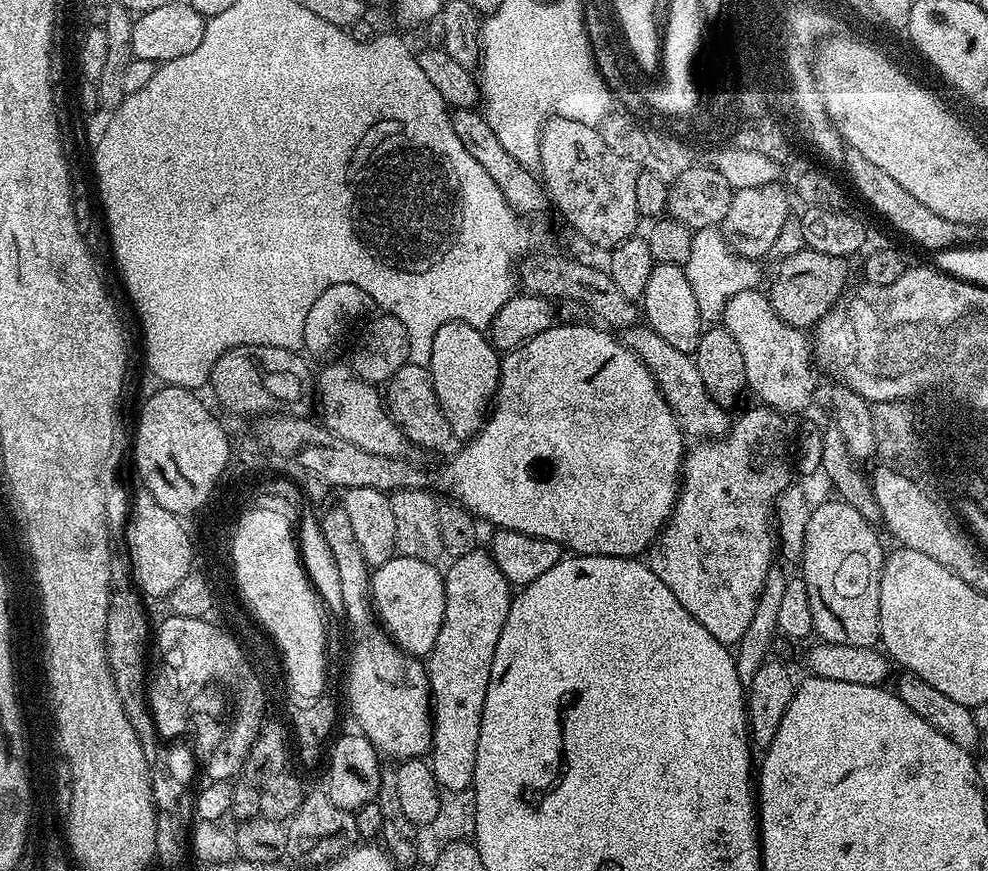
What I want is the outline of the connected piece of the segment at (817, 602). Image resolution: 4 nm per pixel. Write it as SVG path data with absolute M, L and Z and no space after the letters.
M839 498L809 511L802 579L810 594L812 626L823 643L863 648L880 644L880 579L886 548L880 545L875 530L872 522Z

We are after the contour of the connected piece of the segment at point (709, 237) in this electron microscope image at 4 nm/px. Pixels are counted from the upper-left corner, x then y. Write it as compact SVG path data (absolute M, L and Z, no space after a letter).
M719 227L693 231L690 258L682 267L690 282L690 290L694 290L694 302L698 302L698 310L705 321L719 321L724 315L724 303L734 294L761 287L760 268L756 264L759 263L755 259L735 252Z

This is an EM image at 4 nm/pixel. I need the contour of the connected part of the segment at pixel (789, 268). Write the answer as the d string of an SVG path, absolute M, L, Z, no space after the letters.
M803 247L793 256L783 257L779 263L772 276L772 285L766 288L766 295L778 318L782 318L782 322L792 328L811 329L834 307L849 287L849 261L843 256L822 254L812 248Z

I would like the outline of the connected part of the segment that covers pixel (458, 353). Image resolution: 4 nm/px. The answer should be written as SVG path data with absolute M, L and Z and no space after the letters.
M461 320L446 322L446 326L434 334L427 369L432 374L434 394L442 414L446 422L450 422L450 430L457 441L467 441L483 427L500 381L501 359L501 353L481 329Z

